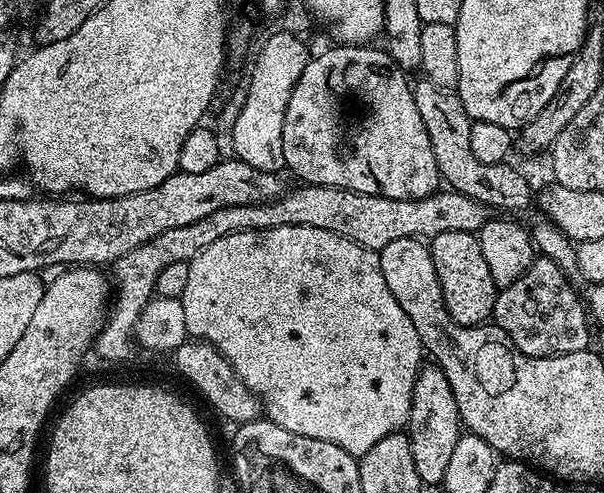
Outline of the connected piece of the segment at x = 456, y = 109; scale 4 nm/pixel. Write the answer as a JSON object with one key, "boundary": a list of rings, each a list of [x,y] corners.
{"boundary":[[[418,79],[413,82],[414,98],[416,99],[416,111],[420,111],[420,119],[424,119],[424,131],[428,131],[428,143],[432,143],[432,155],[436,155],[436,165],[438,167],[439,178],[446,181],[451,190],[455,193],[468,195],[479,205],[487,207],[489,210],[501,211],[506,215],[518,215],[521,209],[526,209],[532,205],[532,190],[525,181],[524,175],[518,167],[510,163],[497,165],[496,163],[480,163],[476,155],[472,155],[472,146],[468,143],[468,131],[470,130],[471,119],[464,111],[462,101],[457,92],[436,87],[430,81]]]}

